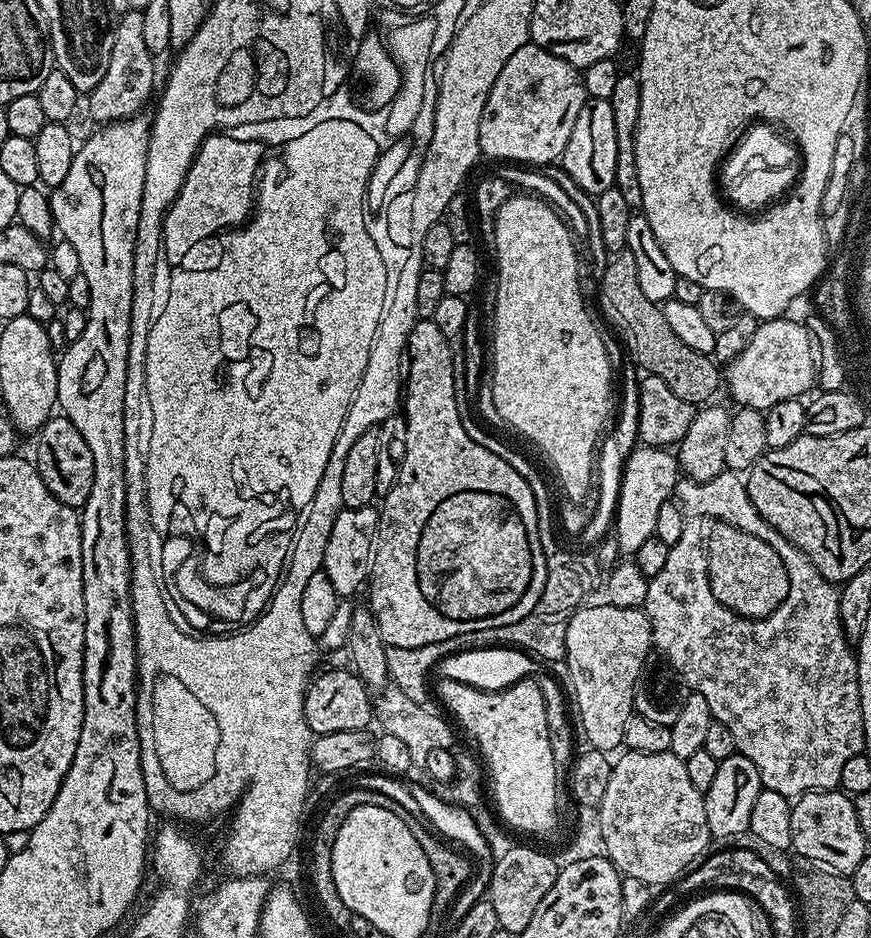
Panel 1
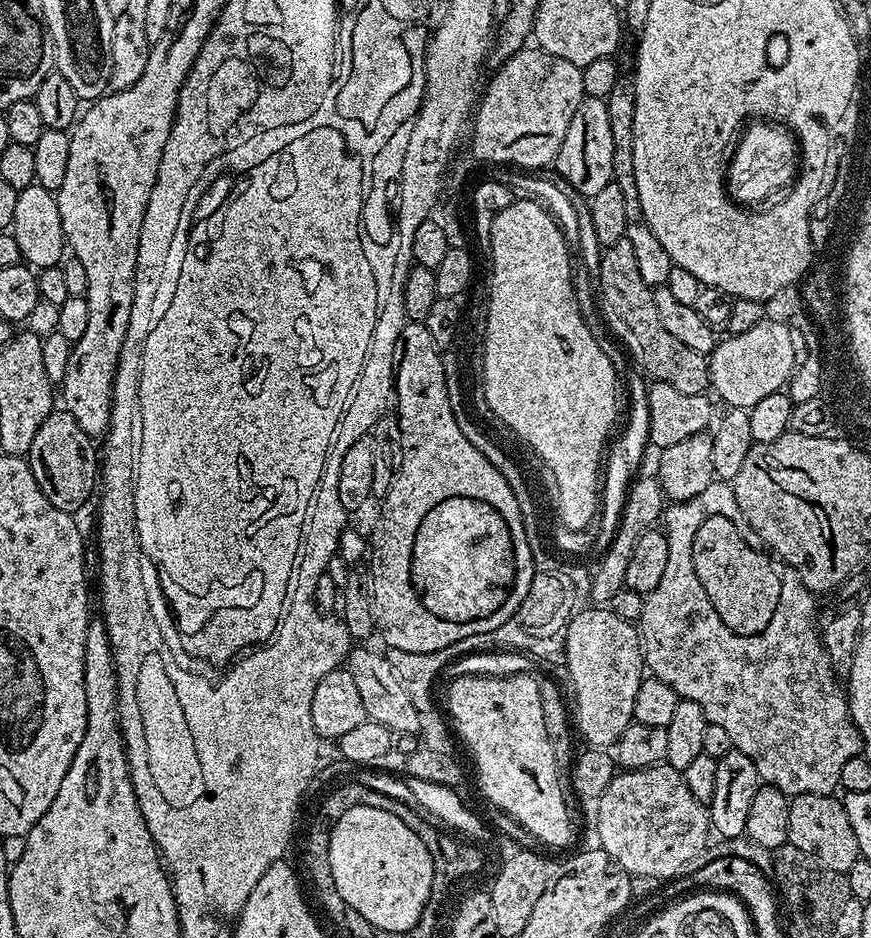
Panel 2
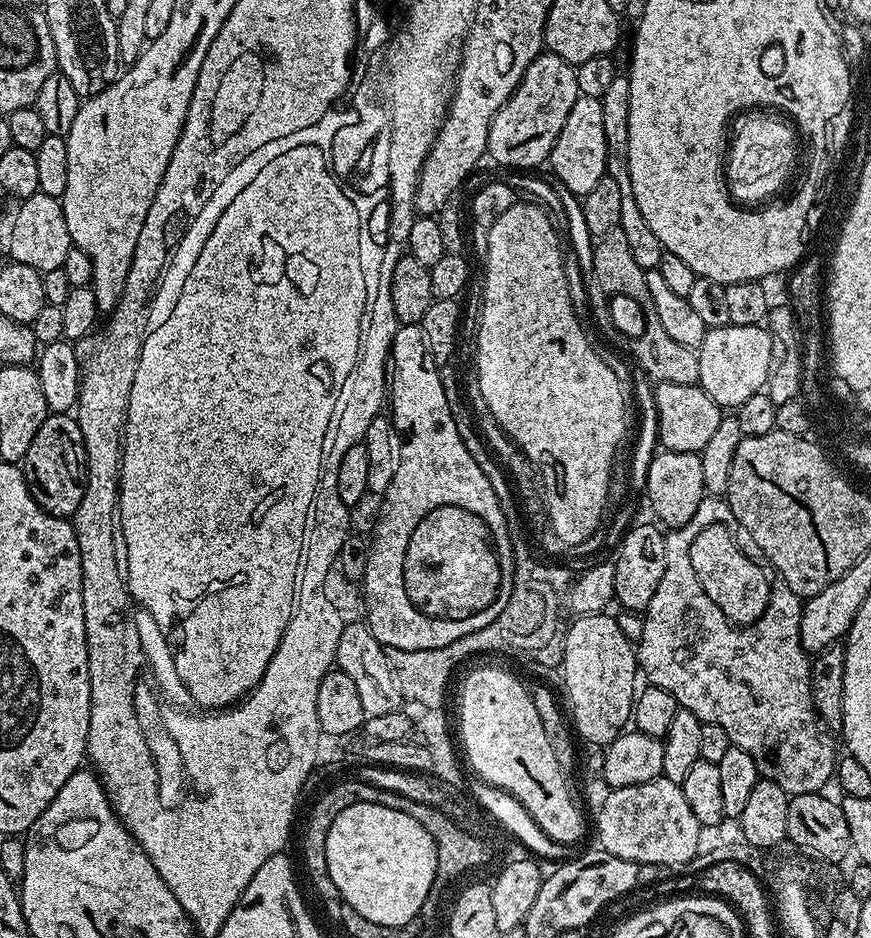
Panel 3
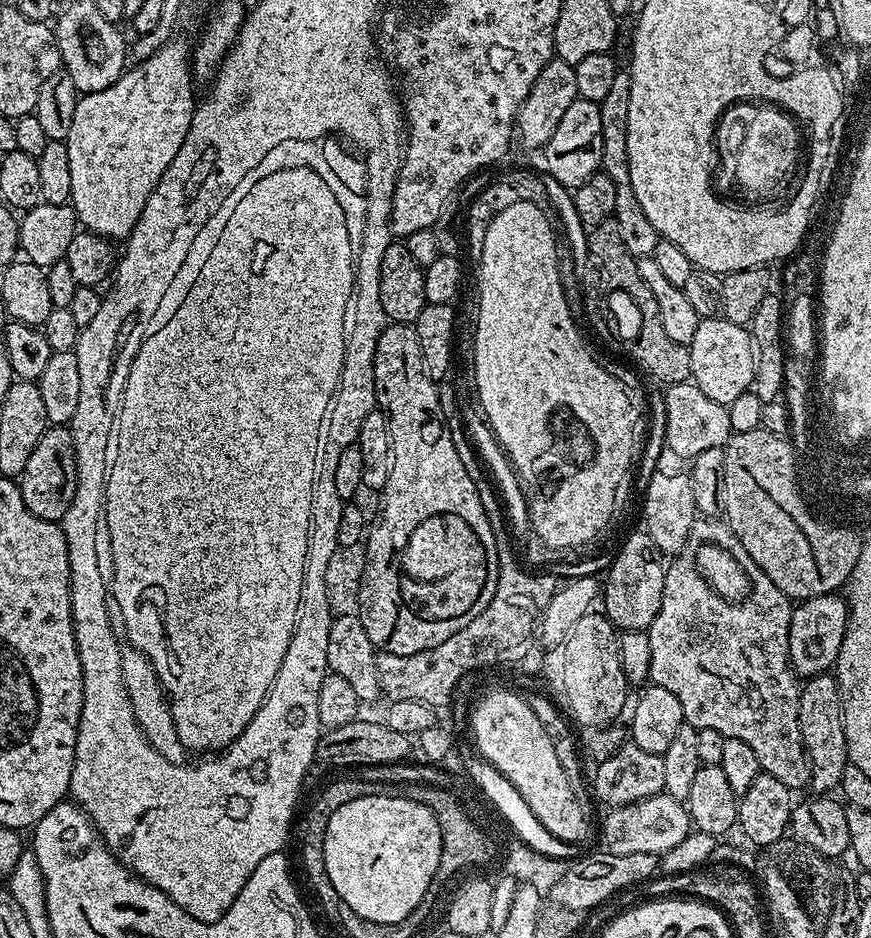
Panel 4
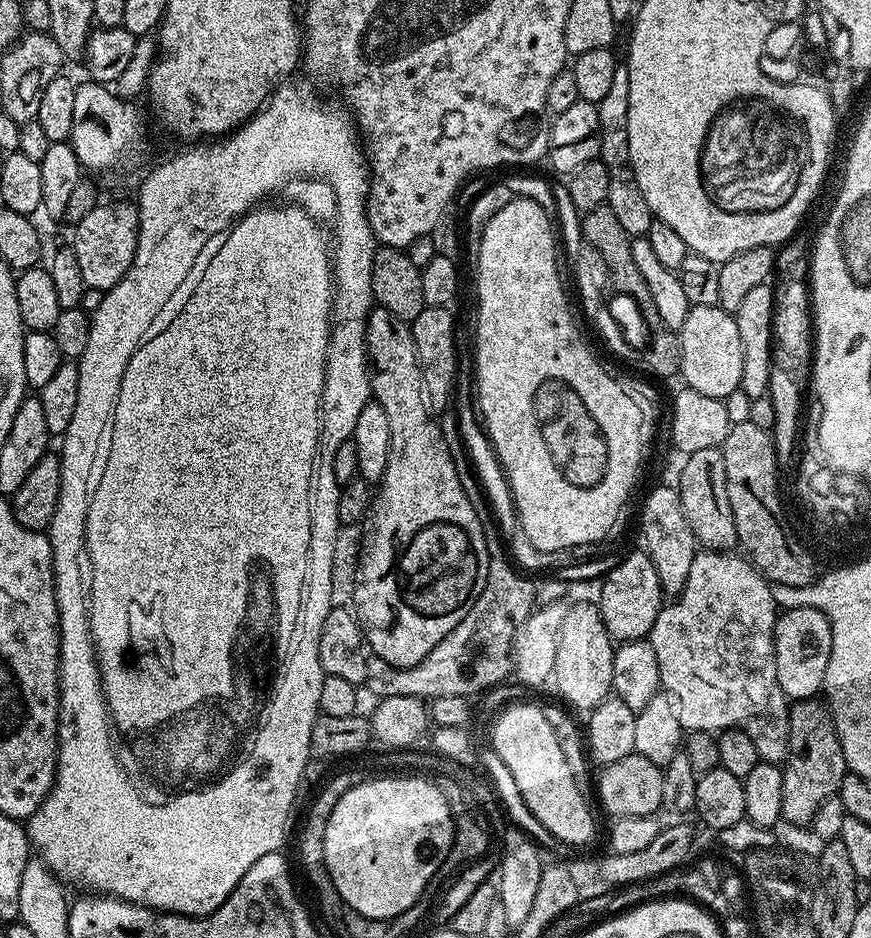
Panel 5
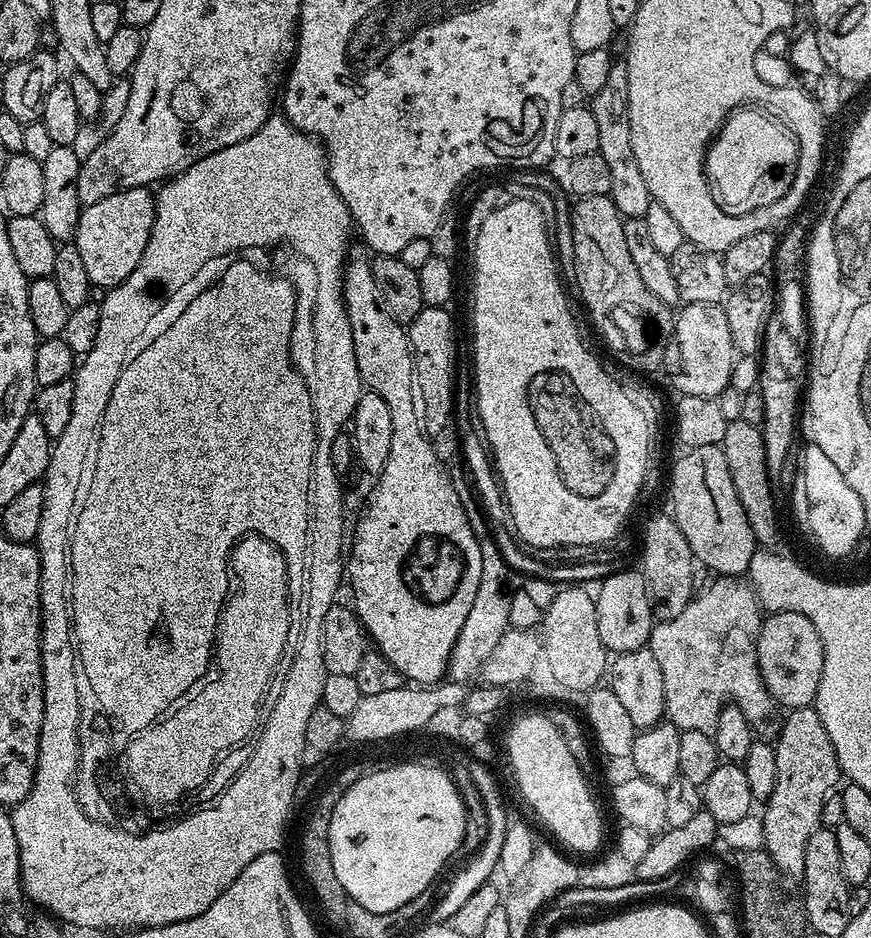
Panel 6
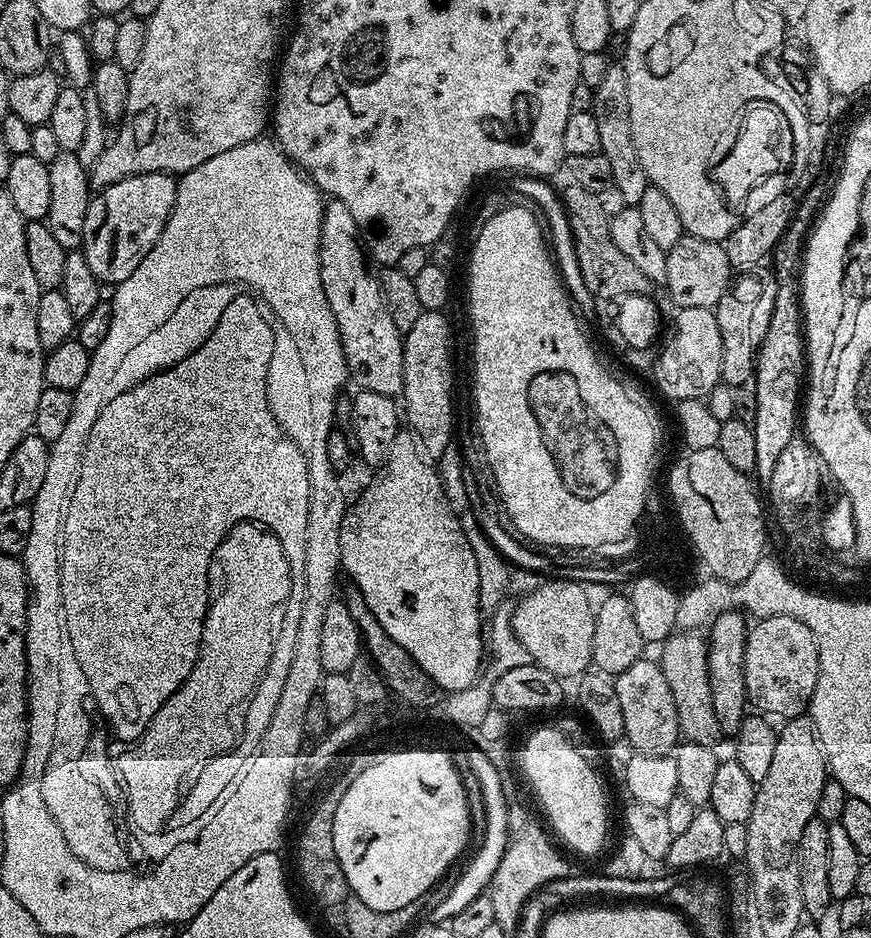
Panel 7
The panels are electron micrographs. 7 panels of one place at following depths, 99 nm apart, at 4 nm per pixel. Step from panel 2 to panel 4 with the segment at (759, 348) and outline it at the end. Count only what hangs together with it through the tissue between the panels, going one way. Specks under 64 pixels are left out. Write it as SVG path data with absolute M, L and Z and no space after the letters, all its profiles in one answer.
M723 318L701 319L694 338L686 345L690 354L691 383L697 384L702 394L719 404L729 404L738 394L749 391L756 373L756 350L751 331L743 324Z

